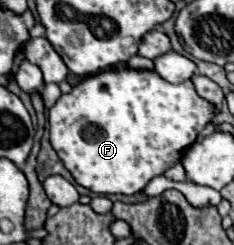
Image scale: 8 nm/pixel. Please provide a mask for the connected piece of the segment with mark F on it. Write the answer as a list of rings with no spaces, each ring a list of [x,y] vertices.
[[[115,68],[87,76],[69,94],[63,94],[55,102],[49,110],[49,138],[77,184],[95,194],[137,194],[151,178],[163,174],[181,158],[183,150],[193,144],[197,134],[213,120],[213,116],[211,104],[195,92],[191,80],[171,84],[149,70]]]

